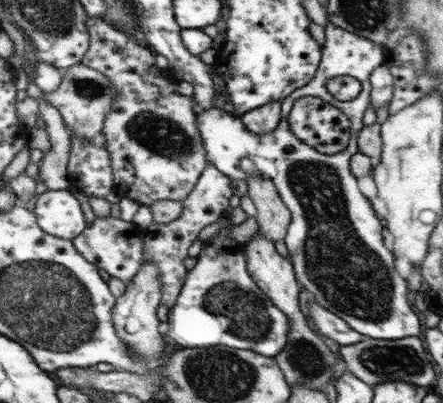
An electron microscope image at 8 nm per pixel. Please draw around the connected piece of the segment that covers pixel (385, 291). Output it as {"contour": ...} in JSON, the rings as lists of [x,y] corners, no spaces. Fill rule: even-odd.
{"contour":[[[332,22],[325,25],[325,37],[316,75],[280,101],[281,121],[270,133],[252,133],[239,116],[222,108],[196,111],[206,159],[231,180],[260,176],[276,186],[291,211],[291,222],[283,240],[295,276],[322,307],[336,313],[352,330],[367,338],[418,337],[422,323],[408,304],[407,280],[396,272],[396,253],[389,246],[385,226],[376,216],[370,200],[360,192],[349,164],[350,158],[359,152],[358,134],[364,127],[363,115],[370,104],[369,75],[383,65],[384,47]],[[343,75],[355,77],[361,83],[360,93],[352,101],[340,101],[326,89],[327,79]],[[306,96],[318,97],[336,106],[350,120],[351,136],[342,152],[322,154],[292,133],[288,115],[294,102]]]}

